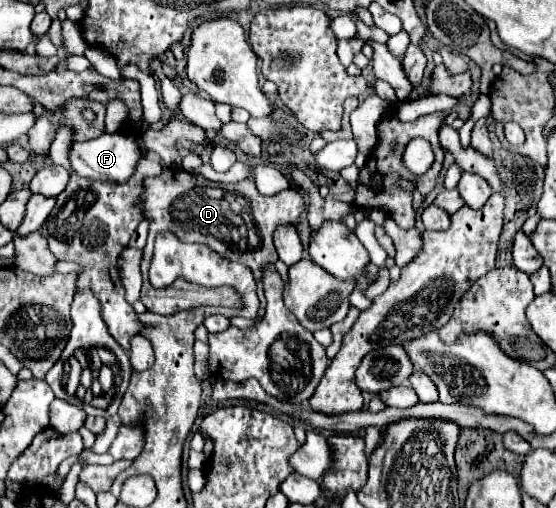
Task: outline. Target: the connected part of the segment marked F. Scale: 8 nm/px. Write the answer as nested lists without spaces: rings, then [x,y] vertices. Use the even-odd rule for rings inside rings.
[[[115,132],[115,134],[103,134],[93,140],[85,140],[85,142],[73,142],[69,148],[69,162],[77,176],[91,178],[91,180],[105,180],[105,182],[127,182],[135,170],[137,160],[145,152],[147,150],[139,136]]]

